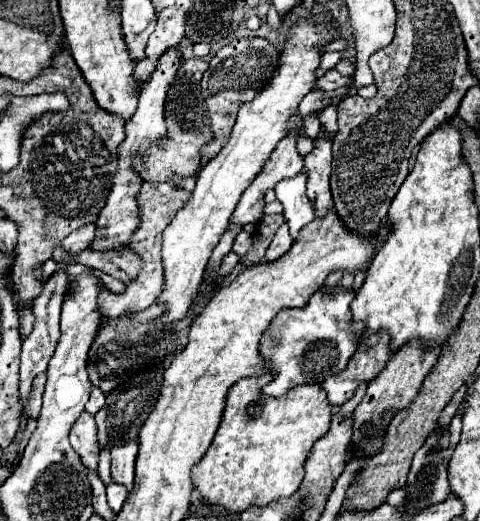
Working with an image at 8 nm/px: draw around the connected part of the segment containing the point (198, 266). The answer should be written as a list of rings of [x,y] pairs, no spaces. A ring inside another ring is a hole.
[[[314,18],[298,20],[298,24],[290,30],[288,42],[280,54],[280,66],[276,70],[276,76],[272,76],[268,88],[264,88],[260,96],[240,106],[228,142],[224,144],[220,154],[198,172],[192,196],[186,200],[184,208],[176,212],[162,236],[164,288],[156,298],[156,304],[162,304],[164,312],[154,318],[152,324],[180,322],[188,314],[202,286],[206,262],[220,236],[224,234],[224,224],[228,224],[232,208],[236,208],[244,188],[248,188],[248,184],[256,178],[256,174],[264,166],[264,160],[268,160],[272,148],[288,134],[286,120],[292,116],[292,112],[298,110],[300,100],[312,90],[312,84],[316,82],[314,70],[318,68],[322,56],[316,46],[330,42],[334,36],[334,30],[330,30],[322,22],[316,24]]]

